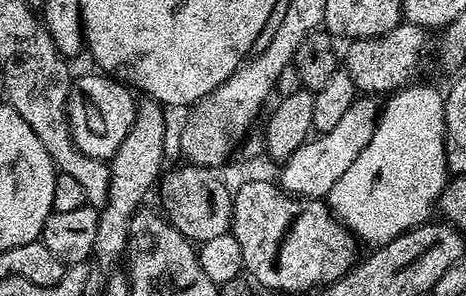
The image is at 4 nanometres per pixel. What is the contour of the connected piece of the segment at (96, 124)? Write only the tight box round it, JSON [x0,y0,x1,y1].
[68,72,137,160]

